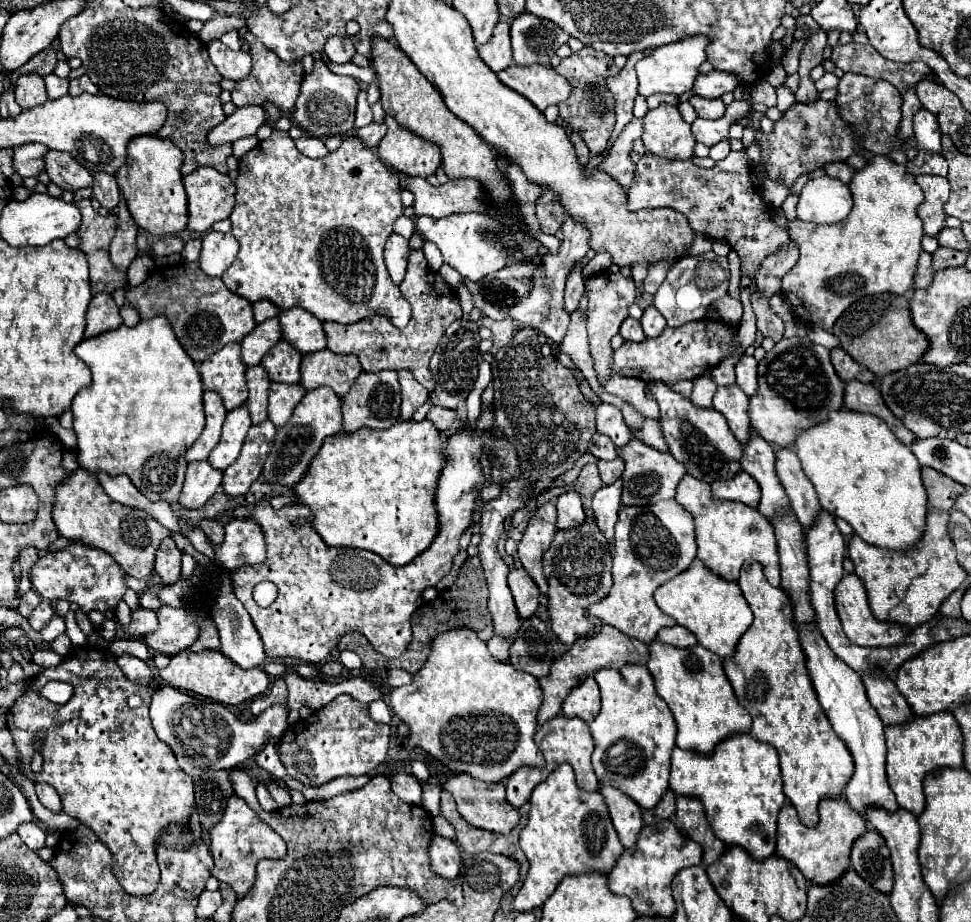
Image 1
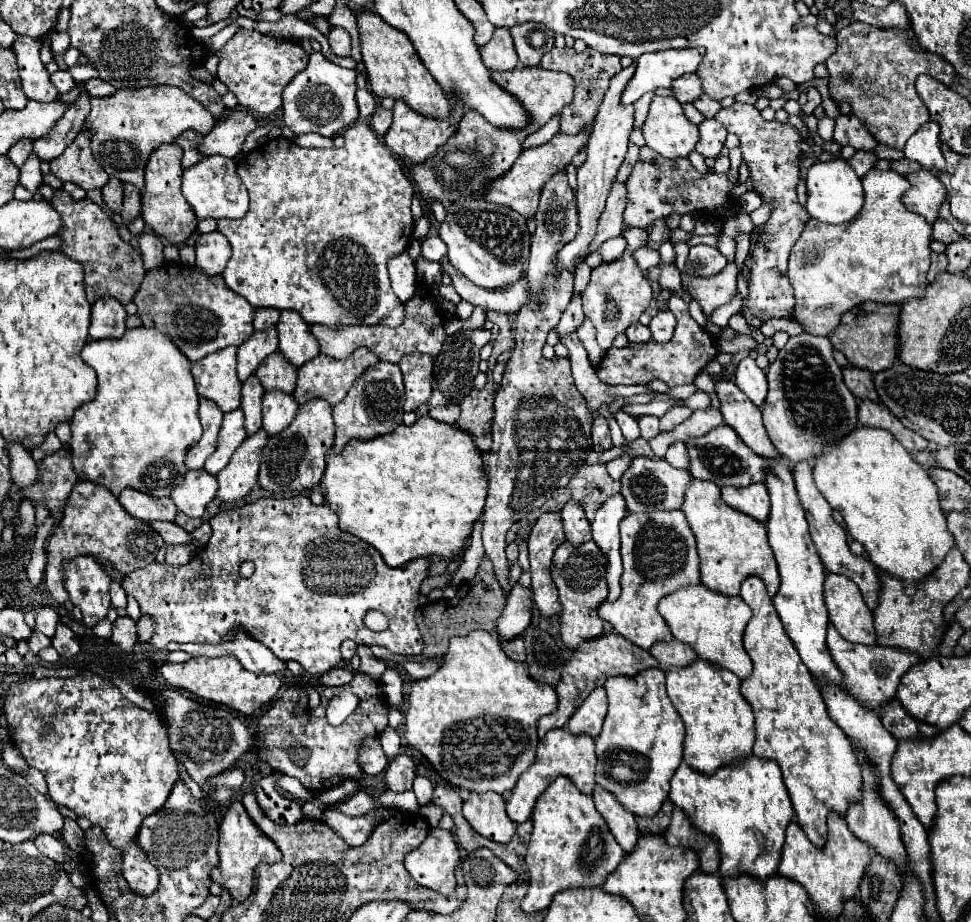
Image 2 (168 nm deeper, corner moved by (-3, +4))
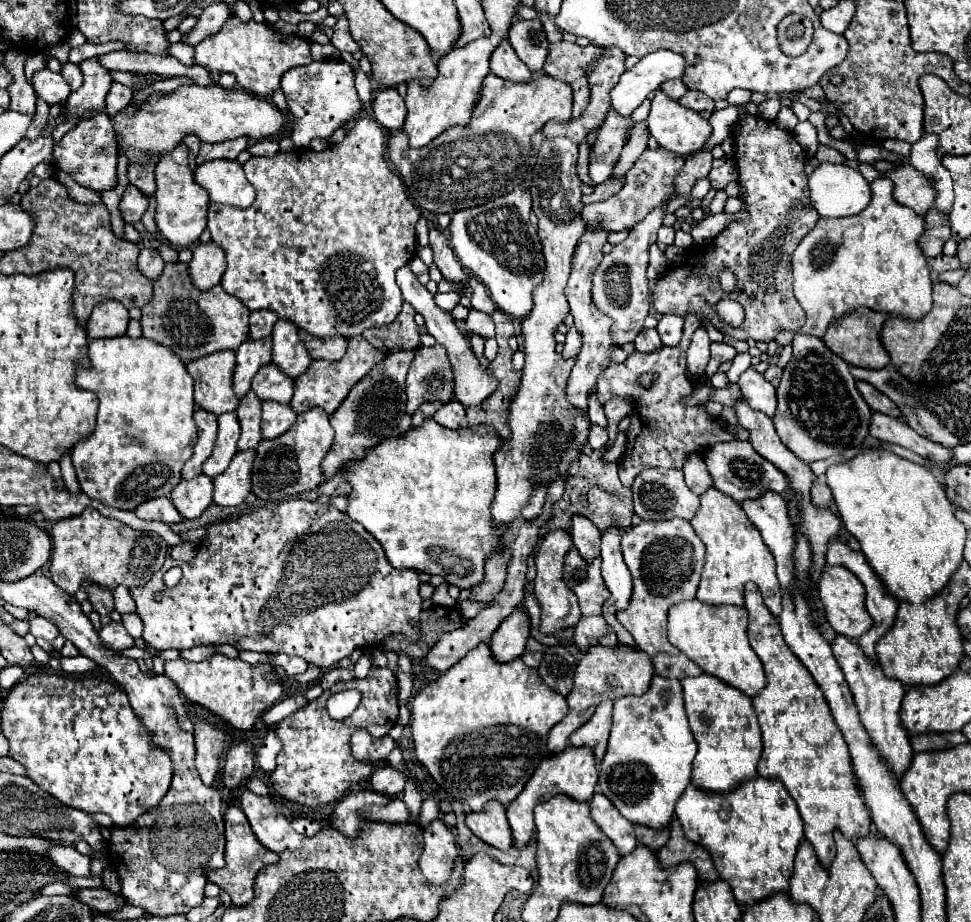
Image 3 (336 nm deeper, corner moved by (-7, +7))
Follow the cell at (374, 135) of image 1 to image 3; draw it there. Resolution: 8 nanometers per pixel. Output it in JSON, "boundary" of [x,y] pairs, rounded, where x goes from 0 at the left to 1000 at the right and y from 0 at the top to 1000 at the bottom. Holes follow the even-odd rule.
{"boundary":[[[398,95],[389,100],[383,111],[383,119],[385,119],[387,132],[391,132],[398,141],[406,143],[414,139],[418,128],[418,113],[416,113],[416,106],[410,104],[408,95]]]}

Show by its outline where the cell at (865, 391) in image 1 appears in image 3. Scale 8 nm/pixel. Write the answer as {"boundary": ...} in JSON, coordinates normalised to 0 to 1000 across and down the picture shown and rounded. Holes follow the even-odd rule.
{"boundary":[[[904,447],[898,449],[896,473],[904,475],[908,479],[927,482],[952,497],[958,497],[964,503],[964,508],[970,508],[970,503],[976,501],[980,495],[980,490],[976,486],[972,486],[970,482],[964,482],[964,479],[947,473],[945,469],[935,464],[935,460],[931,460],[931,456],[915,451],[915,449],[904,449]]]}

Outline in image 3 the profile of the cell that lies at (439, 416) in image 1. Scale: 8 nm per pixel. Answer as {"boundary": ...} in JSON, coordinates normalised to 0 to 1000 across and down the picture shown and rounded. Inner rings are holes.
{"boundary":[[[465,434],[465,436],[457,438],[445,453],[447,453],[451,460],[459,462],[459,464],[474,464],[478,451],[480,451],[478,440],[476,440],[472,434]]]}

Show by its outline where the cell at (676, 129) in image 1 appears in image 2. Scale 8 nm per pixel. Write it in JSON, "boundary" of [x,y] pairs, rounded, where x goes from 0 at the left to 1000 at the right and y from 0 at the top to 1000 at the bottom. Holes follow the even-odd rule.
{"boundary":[[[674,105],[661,138],[665,157],[686,172],[709,170],[719,155],[719,138],[709,131],[694,105]]]}

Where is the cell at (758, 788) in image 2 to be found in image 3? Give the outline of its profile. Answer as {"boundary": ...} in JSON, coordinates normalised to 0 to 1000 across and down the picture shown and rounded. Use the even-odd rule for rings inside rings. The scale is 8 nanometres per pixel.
{"boundary":[[[779,842],[779,846],[770,846],[746,861],[727,859],[711,850],[696,872],[696,885],[700,887],[709,911],[725,915],[725,920],[733,924],[733,933],[742,952],[752,959],[762,983],[777,980],[779,976],[785,976],[795,967],[812,965],[818,926],[824,911],[828,909],[828,900],[824,883],[820,881],[820,870],[812,863],[812,857],[807,855],[807,850],[803,850],[803,846],[787,846],[787,842]]]}

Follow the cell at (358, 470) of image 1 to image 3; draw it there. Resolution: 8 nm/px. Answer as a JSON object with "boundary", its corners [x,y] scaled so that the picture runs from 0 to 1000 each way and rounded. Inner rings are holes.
{"boundary":[[[439,453],[435,462],[424,464],[404,477],[395,477],[391,486],[383,486],[375,499],[354,503],[352,516],[363,527],[358,536],[356,557],[373,568],[395,594],[406,616],[428,616],[430,620],[457,625],[461,633],[486,638],[498,627],[498,610],[513,594],[519,577],[507,575],[505,544],[511,531],[511,510],[507,492],[515,486],[515,475],[505,462],[461,466],[449,456]]]}

